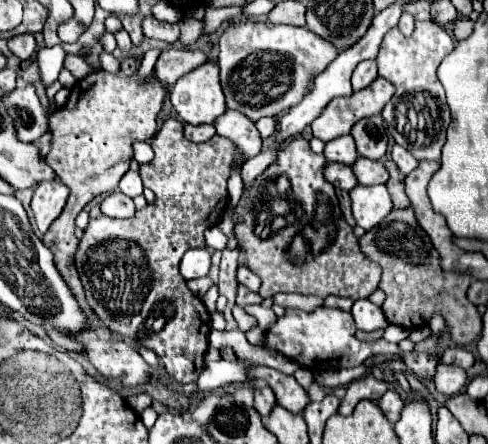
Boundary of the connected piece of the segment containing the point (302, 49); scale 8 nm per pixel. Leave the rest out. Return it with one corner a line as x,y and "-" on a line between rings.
252,20
230,24
220,36
218,54
226,106
242,112
252,122
262,116
274,118
302,100
308,80
314,80
334,60
334,56
338,56
338,50
308,28
286,24
270,26

